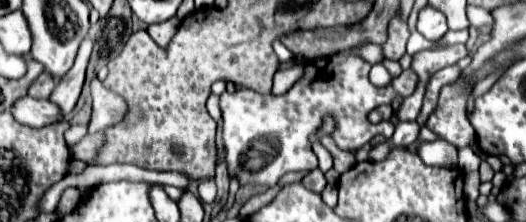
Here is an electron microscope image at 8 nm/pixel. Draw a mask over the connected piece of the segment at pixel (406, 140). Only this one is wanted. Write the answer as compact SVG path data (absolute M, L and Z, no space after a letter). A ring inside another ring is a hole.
M416 121L398 123L398 125L396 125L396 131L394 131L392 139L390 139L390 143L392 143L394 147L408 147L408 145L412 145L412 143L416 141L418 131L420 131L420 127L418 127Z

